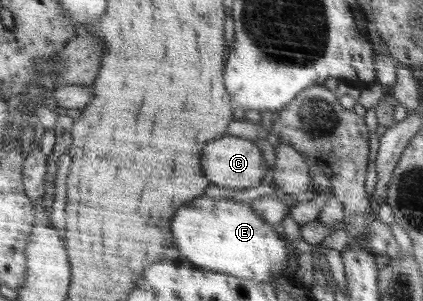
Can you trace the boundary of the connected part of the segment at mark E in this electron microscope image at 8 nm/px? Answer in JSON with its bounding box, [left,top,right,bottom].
[174,197,286,283]

